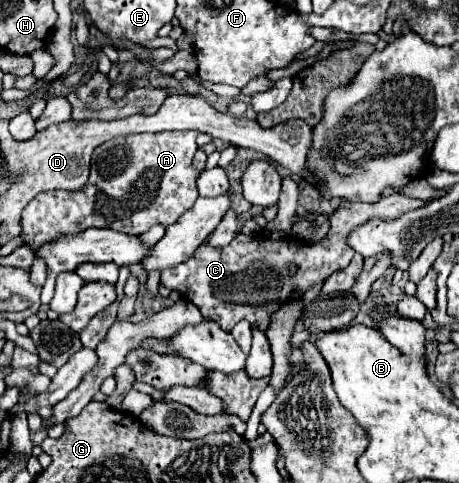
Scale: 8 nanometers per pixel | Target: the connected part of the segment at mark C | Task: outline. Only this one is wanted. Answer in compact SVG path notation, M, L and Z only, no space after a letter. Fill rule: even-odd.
M391 195L377 203L351 203L347 207L339 207L329 217L331 229L321 243L307 243L303 239L293 237L285 237L281 241L257 237L255 243L253 237L243 233L239 233L225 247L209 247L209 243L203 243L189 261L165 269L161 273L161 285L179 291L185 299L195 303L207 319L217 321L225 331L231 331L235 323L241 319L259 325L259 329L267 329L269 315L275 313L281 303L291 299L295 291L301 297L317 295L321 291L323 281L331 273L349 265L351 257L355 255L355 251L347 245L347 237L349 231L353 231L353 227L359 227L361 223L367 223L373 217L393 221L405 211L417 207L423 207L423 201L405 195ZM289 263L297 263L299 267L295 277L289 277Z

